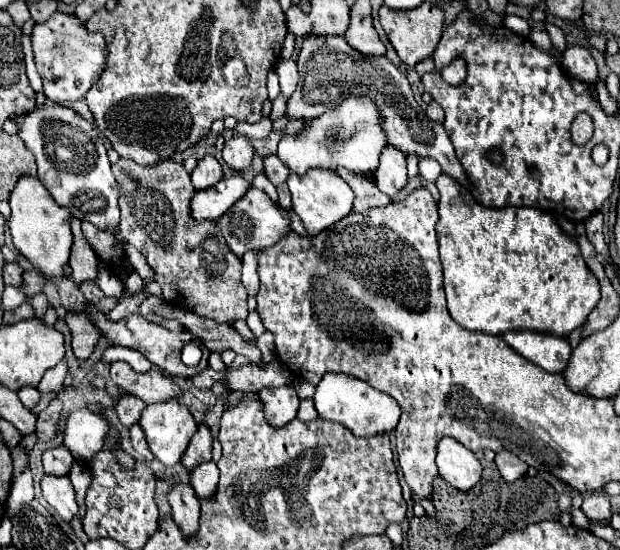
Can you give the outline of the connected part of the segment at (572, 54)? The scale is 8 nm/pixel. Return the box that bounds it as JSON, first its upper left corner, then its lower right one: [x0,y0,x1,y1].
[562,43,598,83]

